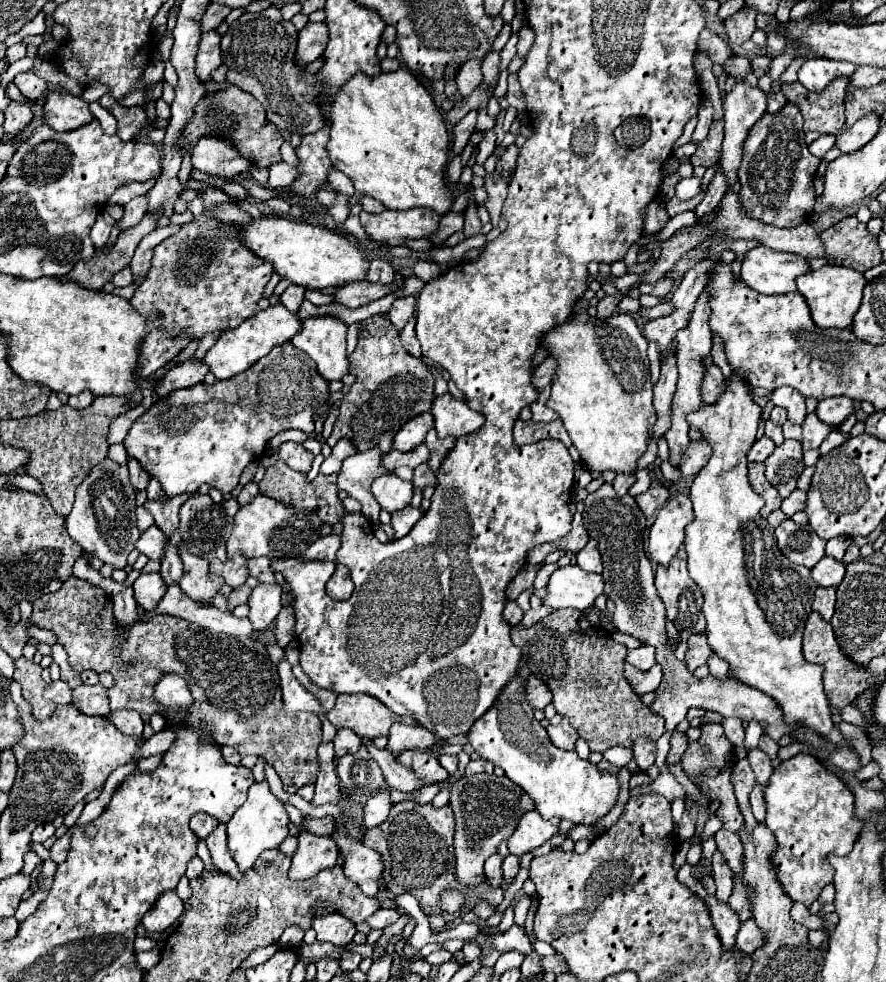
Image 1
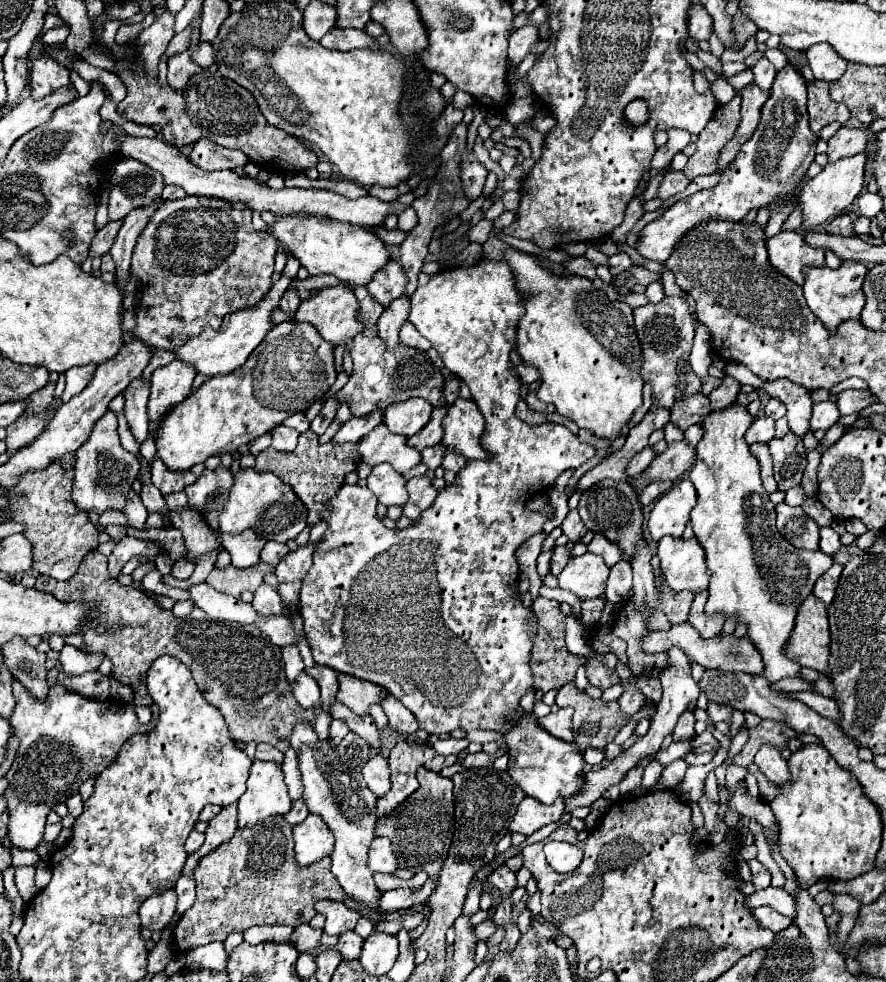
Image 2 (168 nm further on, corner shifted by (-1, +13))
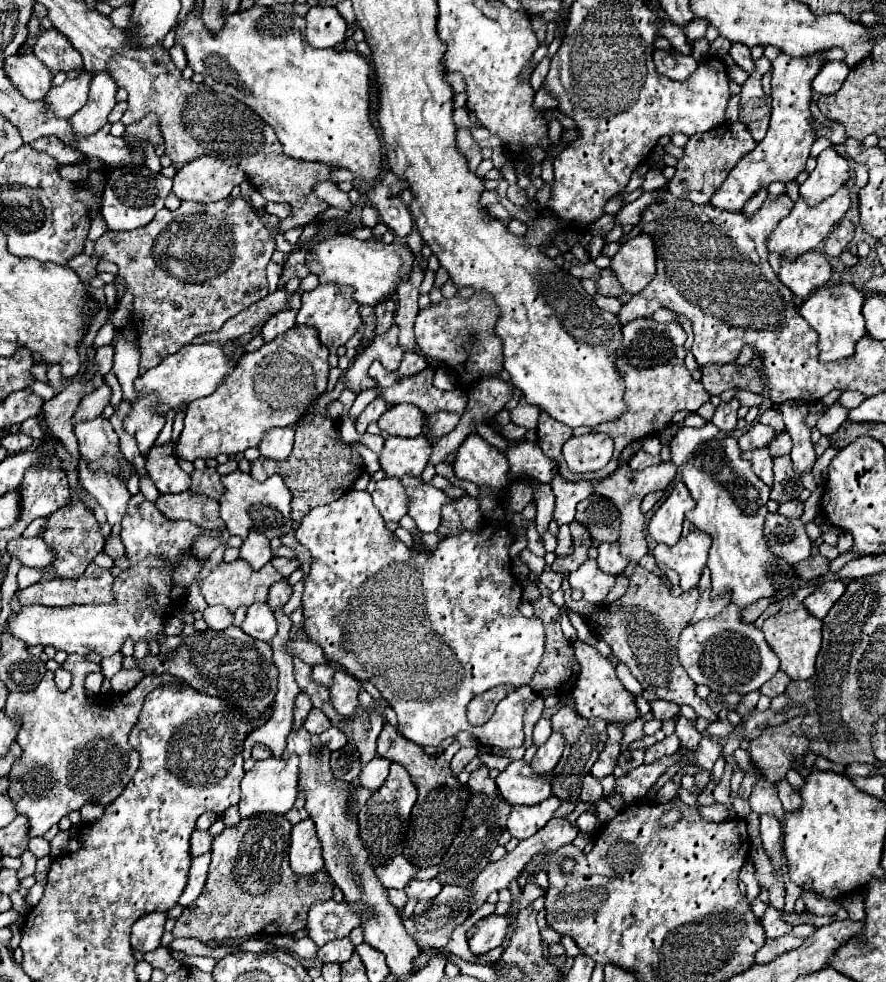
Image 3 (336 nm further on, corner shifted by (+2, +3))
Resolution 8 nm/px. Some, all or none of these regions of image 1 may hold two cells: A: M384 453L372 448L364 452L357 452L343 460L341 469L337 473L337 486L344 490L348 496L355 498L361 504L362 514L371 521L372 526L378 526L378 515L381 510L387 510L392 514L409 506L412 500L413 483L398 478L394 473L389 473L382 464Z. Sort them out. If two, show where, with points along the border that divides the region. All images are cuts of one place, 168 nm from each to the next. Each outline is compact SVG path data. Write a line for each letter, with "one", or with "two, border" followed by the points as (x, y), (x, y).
A: two, border (388, 473), (380, 475), (370, 486), (370, 492), (381, 509)

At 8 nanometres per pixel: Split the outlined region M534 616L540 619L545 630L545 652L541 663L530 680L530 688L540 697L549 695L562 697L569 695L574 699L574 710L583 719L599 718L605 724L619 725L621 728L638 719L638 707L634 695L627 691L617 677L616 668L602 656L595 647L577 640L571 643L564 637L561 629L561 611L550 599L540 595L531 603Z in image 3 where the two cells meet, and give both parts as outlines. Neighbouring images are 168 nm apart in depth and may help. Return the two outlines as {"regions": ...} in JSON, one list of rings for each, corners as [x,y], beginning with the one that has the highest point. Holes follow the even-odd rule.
{"regions":[[[[540,595],[531,603],[534,607],[534,616],[540,619],[545,630],[545,652],[542,656],[541,663],[536,668],[534,676],[530,680],[530,688],[535,691],[540,697],[548,697],[549,695],[562,697],[563,695],[570,695],[571,690],[580,674],[580,664],[575,657],[573,643],[568,641],[561,629],[561,611],[550,599],[544,595]]],[[[574,641],[573,648],[581,670],[576,685],[574,685],[569,696],[576,703],[574,710],[577,715],[580,715],[583,719],[603,719],[605,724],[615,724],[621,728],[638,719],[640,713],[638,713],[636,699],[617,677],[614,665],[606,657],[602,656],[595,647],[584,643],[584,641]]]]}

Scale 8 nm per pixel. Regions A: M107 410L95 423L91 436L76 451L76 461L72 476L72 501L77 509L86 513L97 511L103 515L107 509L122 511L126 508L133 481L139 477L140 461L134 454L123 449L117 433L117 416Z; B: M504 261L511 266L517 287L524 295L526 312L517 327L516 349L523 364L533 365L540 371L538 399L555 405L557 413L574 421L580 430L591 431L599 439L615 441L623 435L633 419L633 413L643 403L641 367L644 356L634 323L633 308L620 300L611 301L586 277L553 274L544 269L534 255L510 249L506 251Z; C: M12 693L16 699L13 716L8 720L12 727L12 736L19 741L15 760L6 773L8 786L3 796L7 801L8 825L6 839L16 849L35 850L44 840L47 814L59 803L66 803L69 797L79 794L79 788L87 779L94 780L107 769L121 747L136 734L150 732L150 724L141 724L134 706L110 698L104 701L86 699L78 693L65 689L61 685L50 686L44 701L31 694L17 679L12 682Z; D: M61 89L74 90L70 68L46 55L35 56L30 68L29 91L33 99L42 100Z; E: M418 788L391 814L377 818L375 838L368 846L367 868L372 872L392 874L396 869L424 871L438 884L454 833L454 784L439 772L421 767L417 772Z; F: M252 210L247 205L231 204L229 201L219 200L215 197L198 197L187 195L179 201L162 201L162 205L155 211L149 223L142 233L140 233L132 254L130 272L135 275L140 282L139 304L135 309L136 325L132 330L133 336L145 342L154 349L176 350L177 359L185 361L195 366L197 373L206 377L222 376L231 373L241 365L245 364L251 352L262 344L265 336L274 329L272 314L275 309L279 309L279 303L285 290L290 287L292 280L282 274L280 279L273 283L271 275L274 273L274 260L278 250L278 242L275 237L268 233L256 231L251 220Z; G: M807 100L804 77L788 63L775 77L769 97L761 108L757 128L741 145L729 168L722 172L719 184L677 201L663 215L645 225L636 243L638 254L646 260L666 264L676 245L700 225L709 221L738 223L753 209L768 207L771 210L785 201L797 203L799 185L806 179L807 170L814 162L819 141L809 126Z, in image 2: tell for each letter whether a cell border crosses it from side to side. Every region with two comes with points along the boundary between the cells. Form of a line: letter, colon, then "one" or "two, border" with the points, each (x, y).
A: one
B: one
C: one
D: one
E: two, border (375, 836), (385, 836), (390, 841), (398, 867)
F: two, border (272, 282), (255, 304), (231, 312), (222, 320), (219, 328), (206, 327), (175, 349)
G: one

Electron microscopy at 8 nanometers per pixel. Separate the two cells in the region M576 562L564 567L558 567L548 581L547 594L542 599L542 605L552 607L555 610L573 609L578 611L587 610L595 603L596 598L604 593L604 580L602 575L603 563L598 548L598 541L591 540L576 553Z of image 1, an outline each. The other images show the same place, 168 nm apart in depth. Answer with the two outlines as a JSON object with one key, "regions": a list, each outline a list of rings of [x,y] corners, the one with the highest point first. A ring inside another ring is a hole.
{"regions":[[[[591,538],[588,544],[576,553],[576,559],[577,566],[580,566],[582,570],[602,575],[603,563],[596,539]]],[[[577,563],[558,567],[548,581],[547,594],[542,605],[555,610],[587,610],[595,603],[596,598],[604,593],[603,577],[595,572],[582,570]]]]}

